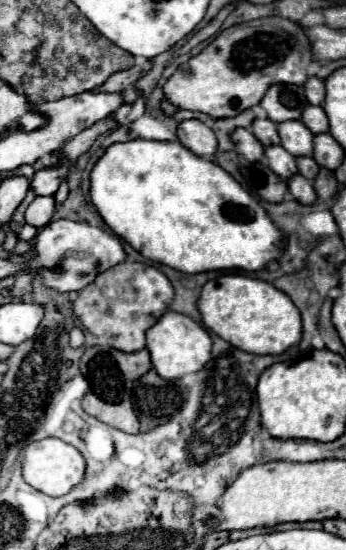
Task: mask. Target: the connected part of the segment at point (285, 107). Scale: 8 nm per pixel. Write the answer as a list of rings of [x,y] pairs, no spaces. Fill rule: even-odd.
[[[273,85],[259,105],[267,111],[267,117],[271,121],[283,123],[301,119],[307,101],[303,87],[299,85]]]

